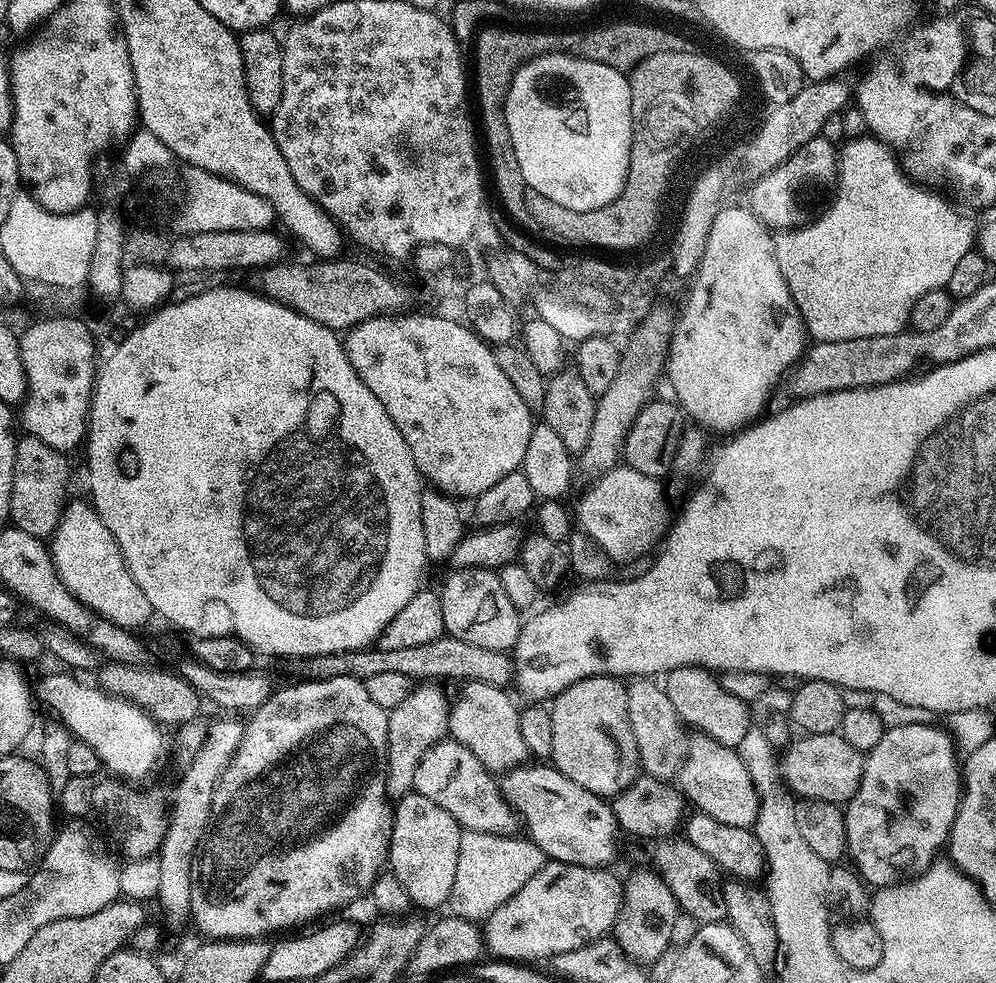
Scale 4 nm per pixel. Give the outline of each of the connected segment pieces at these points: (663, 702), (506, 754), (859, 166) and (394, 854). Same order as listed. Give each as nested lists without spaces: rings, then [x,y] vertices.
[[[633,677],[626,686],[627,690],[627,717],[630,721],[630,730],[634,733],[634,742],[638,746],[641,769],[650,776],[669,779],[679,771],[684,757],[687,755],[688,740],[682,732],[682,722],[666,697],[663,687],[651,677]]]
[[[468,682],[463,685],[460,701],[453,703],[448,717],[448,731],[451,739],[457,740],[482,766],[493,774],[503,774],[519,768],[529,759],[522,730],[518,730],[520,708],[507,695],[505,689],[489,684]]]
[[[875,138],[847,141],[839,149],[838,157],[839,179],[838,187],[831,197],[831,200],[833,199],[832,205],[828,209],[825,207],[811,223],[804,225],[804,227],[781,231],[775,237],[778,266],[790,286],[790,294],[802,314],[808,329],[808,335],[813,341],[842,342],[846,338],[874,338],[875,336],[885,336],[886,334],[898,334],[909,327],[910,310],[914,306],[914,302],[918,302],[918,298],[922,298],[922,294],[926,294],[935,288],[947,289],[950,282],[950,274],[953,272],[956,263],[961,260],[962,254],[973,251],[974,224],[972,228],[971,222],[959,212],[961,209],[955,203],[952,203],[953,205],[947,204],[940,197],[943,195],[937,194],[927,187],[924,187],[924,189],[919,188],[916,184],[912,184],[916,182],[913,182],[901,172],[895,155],[885,144],[880,143]]]
[[[414,790],[395,801],[387,867],[406,886],[406,894],[417,909],[443,909],[447,905],[450,890],[454,890],[454,874],[458,874],[461,831],[460,823],[442,806]]]

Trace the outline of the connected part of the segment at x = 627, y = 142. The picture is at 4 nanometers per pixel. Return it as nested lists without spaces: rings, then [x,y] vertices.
[[[551,52],[545,56],[534,58],[518,69],[512,79],[512,85],[508,91],[508,97],[504,103],[502,118],[506,126],[510,126],[510,142],[514,142],[514,154],[516,164],[520,168],[520,179],[531,191],[538,194],[546,194],[550,202],[558,202],[558,206],[566,206],[570,210],[585,212],[586,210],[598,210],[607,204],[613,204],[626,182],[626,174],[630,166],[632,120],[631,120],[631,86],[629,77],[619,68],[611,68],[593,60],[583,60],[580,56],[574,56],[568,52]]]

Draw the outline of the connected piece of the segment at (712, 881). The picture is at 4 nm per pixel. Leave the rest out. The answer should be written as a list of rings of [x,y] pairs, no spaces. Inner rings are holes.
[[[669,838],[657,843],[655,869],[660,877],[670,886],[674,898],[680,903],[680,911],[685,917],[693,916],[697,925],[718,924],[726,917],[725,881],[721,868],[698,847],[685,838]]]

